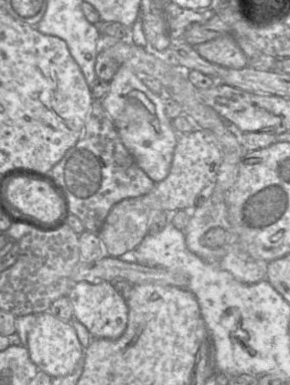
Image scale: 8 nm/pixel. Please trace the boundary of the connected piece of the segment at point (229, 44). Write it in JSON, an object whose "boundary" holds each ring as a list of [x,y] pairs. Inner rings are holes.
{"boundary":[[[231,35],[220,36],[193,47],[201,57],[213,64],[229,69],[247,67],[246,56]]]}

